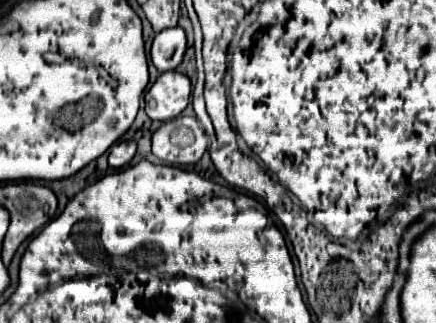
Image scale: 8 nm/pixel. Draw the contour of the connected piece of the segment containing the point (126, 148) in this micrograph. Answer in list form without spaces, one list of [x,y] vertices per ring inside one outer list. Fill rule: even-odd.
[[[120,141],[120,143],[116,143],[110,149],[108,163],[110,163],[110,167],[120,169],[120,167],[124,167],[124,165],[130,163],[130,159],[134,157],[134,153],[136,153],[136,143],[134,141]]]

